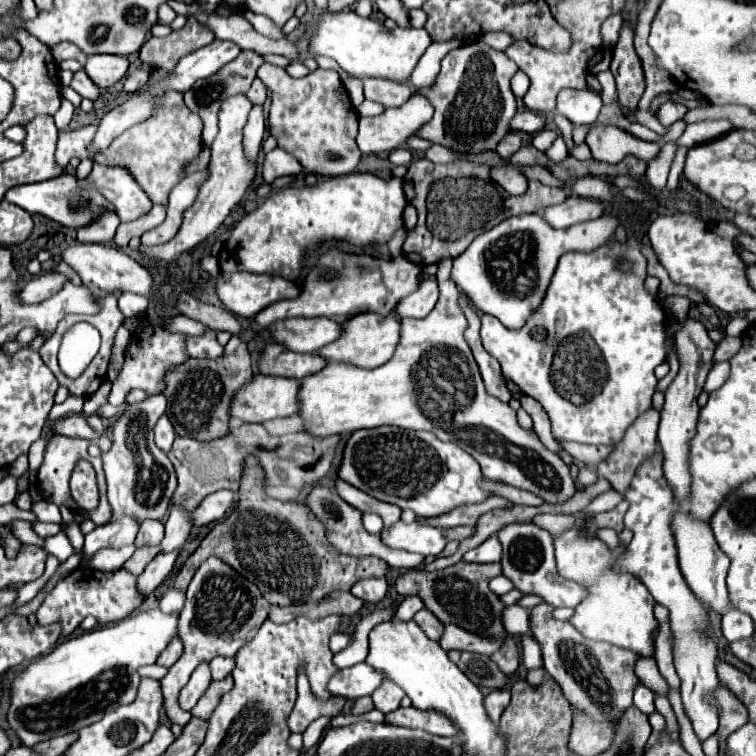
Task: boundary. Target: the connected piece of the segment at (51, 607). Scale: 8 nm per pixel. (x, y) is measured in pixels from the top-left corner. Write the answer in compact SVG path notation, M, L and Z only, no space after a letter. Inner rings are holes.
M75 569L65 579L61 579L53 591L45 597L43 605L37 609L37 621L41 625L49 625L53 621L59 621L63 627L63 635L73 633L73 629L87 617L93 615L99 625L109 625L127 619L133 611L137 611L143 603L143 599L137 595L135 589L137 577L119 569L111 573L103 571L79 571Z

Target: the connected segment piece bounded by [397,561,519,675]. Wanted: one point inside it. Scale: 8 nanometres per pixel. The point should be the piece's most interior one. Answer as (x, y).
(460, 595)

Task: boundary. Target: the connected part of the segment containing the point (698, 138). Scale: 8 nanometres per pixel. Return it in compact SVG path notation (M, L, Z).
M699 121L699 123L691 123L687 125L685 133L675 141L677 145L685 145L685 147L693 147L693 145L701 145L707 141L713 141L725 133L729 133L733 129L733 125L729 121Z

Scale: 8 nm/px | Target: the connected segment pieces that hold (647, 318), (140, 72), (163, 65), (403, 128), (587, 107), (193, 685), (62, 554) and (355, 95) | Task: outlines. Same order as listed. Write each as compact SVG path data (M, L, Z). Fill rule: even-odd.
M629 239L627 245L619 245L617 241L611 241L607 245L601 245L597 251L591 253L567 253L559 259L559 265L553 273L553 279L549 283L549 289L541 301L541 307L537 307L537 311L533 311L533 315L525 321L525 325L521 329L507 329L497 317L493 315L481 315L481 339L483 339L483 347L501 363L503 375L507 379L511 379L513 383L517 383L521 387L521 391L533 399L537 399L543 409L547 411L551 423L553 423L553 437L555 439L567 439L567 441L577 441L577 443L585 443L585 445L615 445L621 441L621 437L625 435L627 427L633 423L633 419L637 419L643 411L647 411L651 407L651 397L655 393L657 387L657 377L653 375L655 367L659 363L665 361L665 313L661 309L661 305L657 303L655 295L649 295L643 287L643 281L647 277L647 261L639 251L639 245ZM619 261L629 261L629 269L621 271L619 269Z
M133 69L125 77L123 91L125 93L137 93L137 91L141 91L147 85L147 81L149 81L149 71L145 71L145 69Z
M187 17L183 29L171 31L167 37L151 37L140 49L139 58L151 67L169 73L181 57L209 45L211 41L215 41L213 31L203 27L195 17Z
M413 89L411 97L401 105L401 107L389 107L385 109L383 115L377 117L361 117L359 119L359 135L357 135L357 145L363 153L383 153L383 151L393 151L401 145L407 143L409 137L417 135L417 131L429 123L433 117L433 109L429 107L429 101L425 95L421 95L417 89Z
M561 89L557 95L557 113L567 117L575 125L591 125L601 111L601 97L593 91Z
M201 663L201 665L193 671L189 683L181 689L181 695L179 695L179 705L181 705L181 709L191 711L191 709L195 707L197 699L203 695L205 687L209 685L209 681L211 681L209 665L207 665L207 663Z
M59 531L57 535L51 535L51 537L45 537L45 545L43 545L51 555L55 555L60 562L64 562L71 553L73 553L73 547L67 535L63 531Z
M345 79L343 81L345 83L345 89L347 89L347 93L349 93L349 99L351 99L351 103L355 105L355 107L359 107L361 103L363 103L363 81L361 79Z

